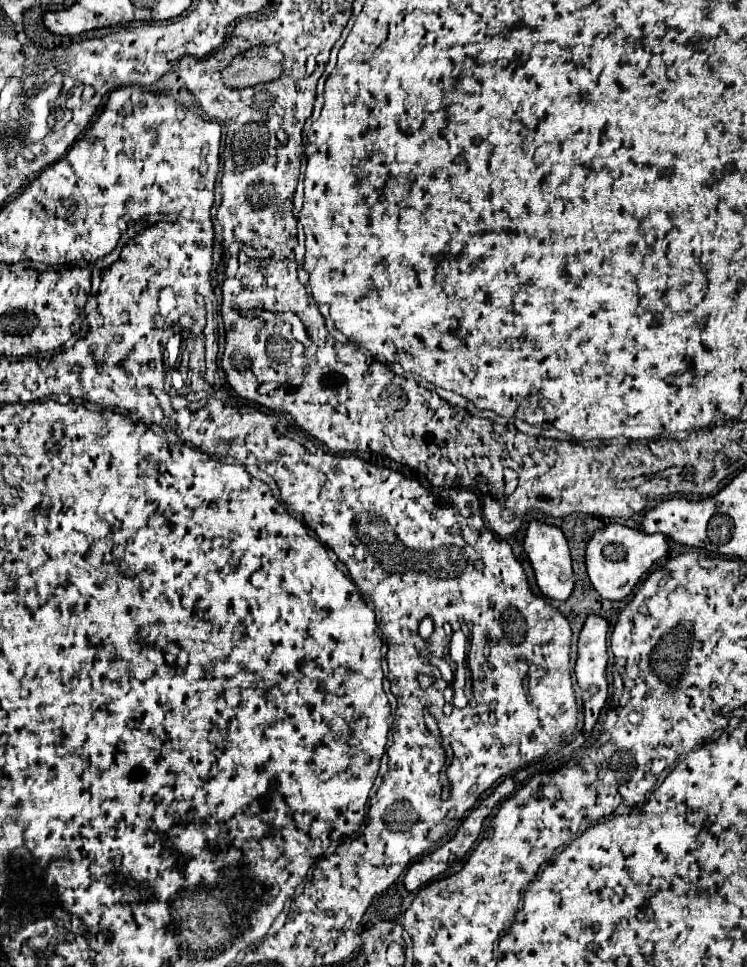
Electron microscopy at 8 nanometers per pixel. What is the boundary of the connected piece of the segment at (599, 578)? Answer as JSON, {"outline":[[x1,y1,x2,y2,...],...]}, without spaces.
{"outline":[[608,524,592,534,586,544,586,568,594,590,606,600,622,600,642,580,650,566,668,550,668,540,662,534,644,534,622,524]]}

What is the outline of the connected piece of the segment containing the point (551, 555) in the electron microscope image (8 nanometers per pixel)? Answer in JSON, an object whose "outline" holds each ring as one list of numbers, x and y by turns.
{"outline":[[530,520,528,528,524,532,524,550,526,550,526,554,528,554,530,562,532,562,536,582,538,582,542,594,552,598,552,600,568,600,568,596,574,590,574,576,572,576,568,542,566,542,562,530,552,526,552,524]]}

